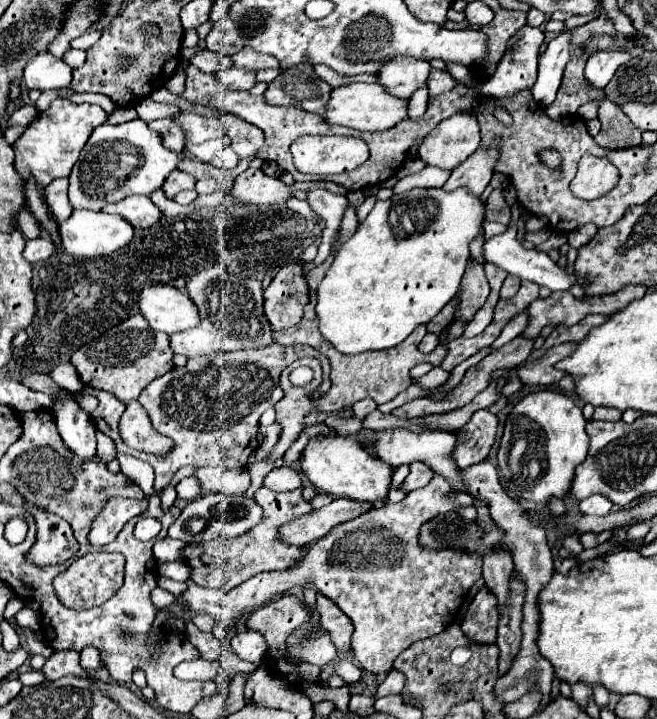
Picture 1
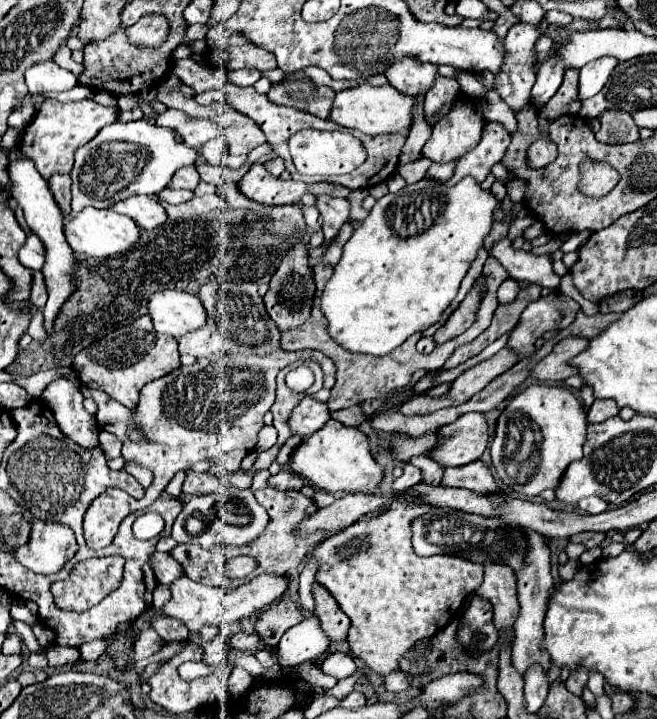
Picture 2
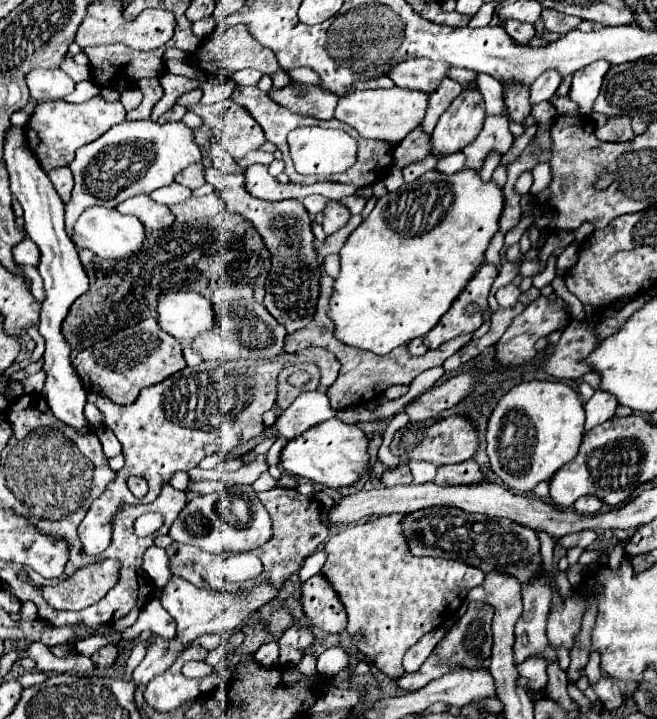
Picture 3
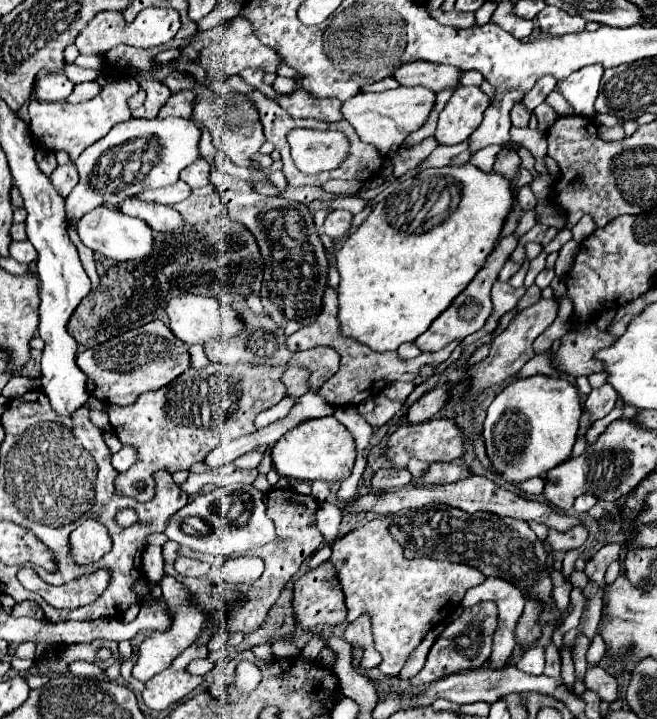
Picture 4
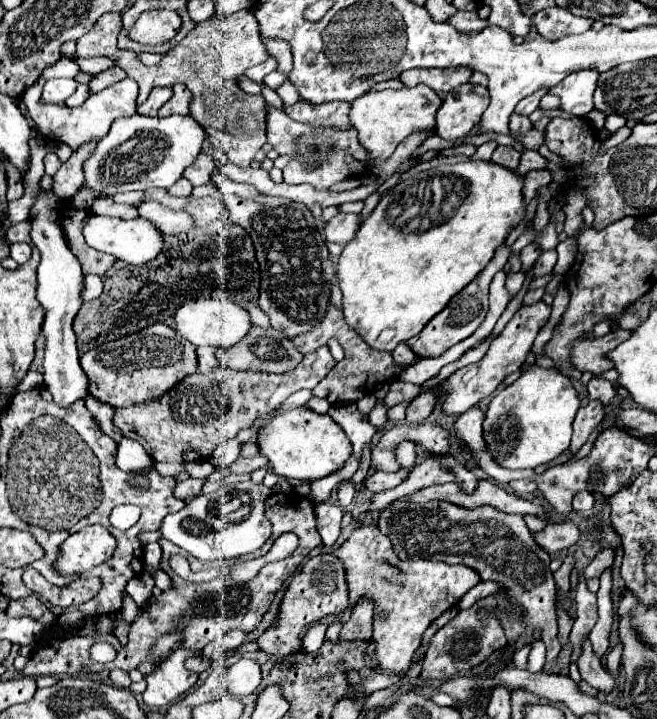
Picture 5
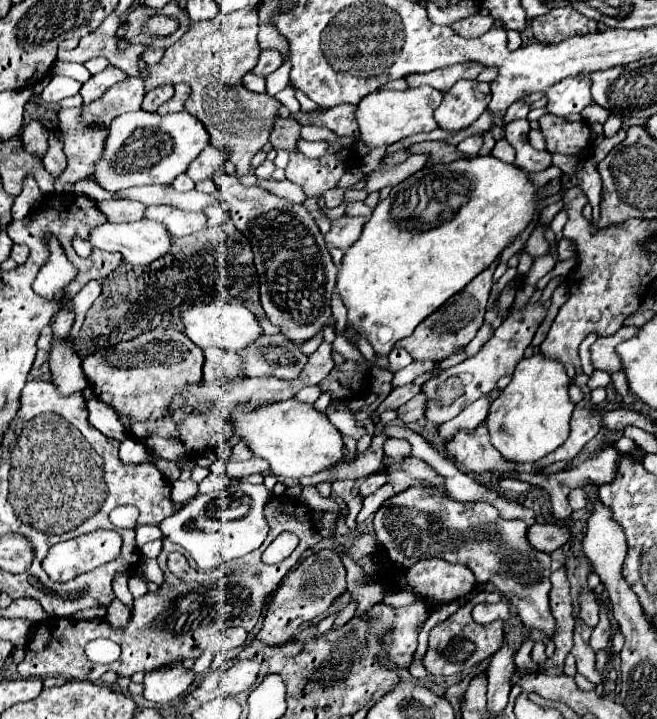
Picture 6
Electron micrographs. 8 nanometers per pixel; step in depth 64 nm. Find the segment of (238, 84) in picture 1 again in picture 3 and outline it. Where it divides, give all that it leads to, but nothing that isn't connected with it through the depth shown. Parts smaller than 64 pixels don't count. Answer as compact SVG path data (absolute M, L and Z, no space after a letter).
M240 70L240 72L234 72L232 76L230 76L236 84L240 84L240 86L256 86L258 84L258 80L262 78L262 72L256 72L256 70Z

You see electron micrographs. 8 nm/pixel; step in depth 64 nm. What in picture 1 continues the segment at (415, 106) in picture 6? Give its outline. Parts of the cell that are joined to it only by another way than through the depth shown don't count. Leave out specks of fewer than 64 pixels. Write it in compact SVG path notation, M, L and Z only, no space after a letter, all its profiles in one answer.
M350 84L332 90L332 100L328 102L324 120L328 124L340 124L364 132L376 132L376 130L380 132L400 124L406 116L406 110L408 110L408 100L390 94L380 84Z

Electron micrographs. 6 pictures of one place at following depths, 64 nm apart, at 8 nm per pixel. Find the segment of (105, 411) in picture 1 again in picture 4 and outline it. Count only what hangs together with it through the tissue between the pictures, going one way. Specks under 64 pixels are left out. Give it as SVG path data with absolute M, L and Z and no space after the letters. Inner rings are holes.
M322 346L320 350L296 352L296 356L292 358L290 364L310 370L308 388L312 392L316 392L336 372L336 368L340 364L340 356L334 350L330 350L328 346ZM208 364L204 370L190 368L172 384L140 396L136 404L124 408L110 404L108 418L116 436L122 444L138 450L138 464L116 480L118 492L140 502L150 500L154 496L152 474L156 470L168 470L170 474L188 470L192 464L202 462L218 444L254 432L254 418L286 396L280 380L282 372L282 368L252 364ZM138 482L144 482L142 490L138 490ZM88 518L70 534L70 556L78 566L96 564L110 550L112 538L96 518Z

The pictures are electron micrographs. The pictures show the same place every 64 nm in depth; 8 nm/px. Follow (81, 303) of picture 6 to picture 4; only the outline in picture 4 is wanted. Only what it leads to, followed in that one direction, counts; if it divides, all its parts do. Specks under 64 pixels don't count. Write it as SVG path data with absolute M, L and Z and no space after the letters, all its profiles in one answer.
M130 118L126 122L116 124L104 138L88 146L78 160L76 168L80 172L80 182L74 192L66 198L66 218L68 218L68 236L76 246L83 268L92 281L92 291L96 291L100 278L96 271L94 252L82 244L74 229L74 220L82 218L92 208L100 206L102 202L120 204L126 196L144 192L148 188L164 188L178 182L180 172L192 164L200 156L198 142L200 142L200 128L186 118Z

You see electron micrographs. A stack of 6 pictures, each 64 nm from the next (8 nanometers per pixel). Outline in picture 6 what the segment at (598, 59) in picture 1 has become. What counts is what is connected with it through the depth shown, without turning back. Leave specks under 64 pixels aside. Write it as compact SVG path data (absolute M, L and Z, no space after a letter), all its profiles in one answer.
M564 78L546 90L546 110L554 116L566 118L570 114L580 114L588 104L592 104L590 82L584 78Z

